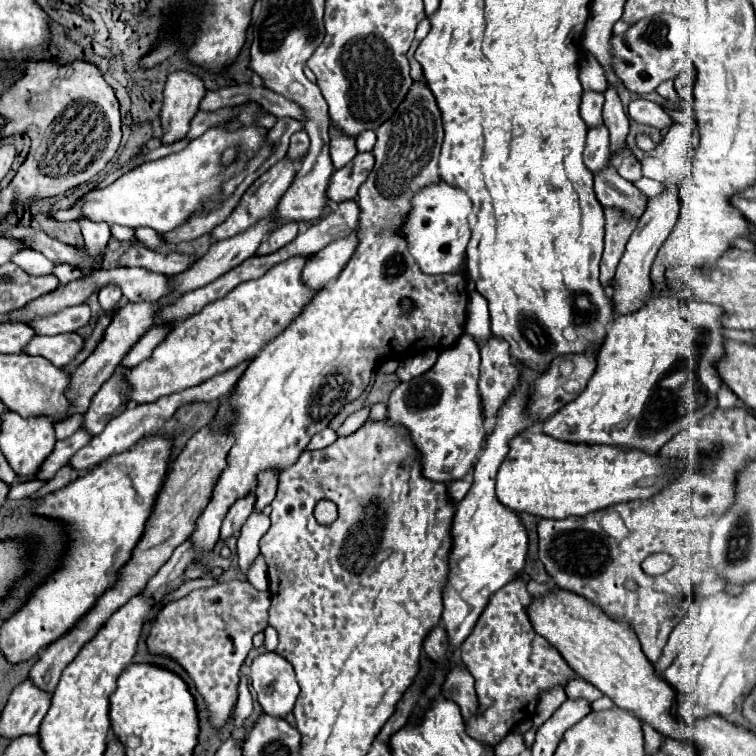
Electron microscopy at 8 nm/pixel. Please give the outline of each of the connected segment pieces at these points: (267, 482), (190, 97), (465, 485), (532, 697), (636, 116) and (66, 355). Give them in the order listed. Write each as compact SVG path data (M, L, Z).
M264 472L258 476L258 486L256 486L256 512L262 512L276 496L276 486L278 486L278 474L276 472Z
M174 70L164 88L162 104L162 126L164 126L164 144L172 144L188 132L192 116L198 112L198 104L204 98L206 88L200 76L190 70Z
M470 478L456 480L456 482L452 482L448 488L450 488L450 494L454 496L454 502L458 502L458 500L464 498L464 494L470 490Z
M528 578L510 580L490 598L472 634L460 646L460 658L476 678L476 694L480 698L478 714L466 722L468 734L490 746L496 746L520 722L530 720L544 692L576 678L576 672L560 652L534 632L528 616L532 602L534 596L528 592Z
M636 98L630 102L628 106L628 116L640 124L650 124L658 130L662 130L664 126L670 126L672 120L670 116L654 102L650 100L644 100L644 98Z
M64 332L60 336L36 336L24 348L26 354L44 356L56 366L66 366L76 360L80 348L84 348L84 338L76 332Z

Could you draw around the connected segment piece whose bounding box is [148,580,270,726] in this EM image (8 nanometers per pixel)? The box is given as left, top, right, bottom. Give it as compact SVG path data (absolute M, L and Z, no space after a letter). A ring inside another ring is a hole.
M232 580L220 582L212 588L192 590L188 596L168 602L156 616L148 648L150 652L172 656L190 678L196 682L198 692L204 696L214 726L222 726L230 716L238 698L238 670L252 650L252 638L268 626L270 594L256 590L248 582Z

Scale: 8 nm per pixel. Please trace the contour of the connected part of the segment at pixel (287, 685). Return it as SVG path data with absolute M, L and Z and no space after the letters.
M264 652L254 658L250 680L258 694L264 712L276 718L286 718L296 704L300 686L294 676L292 664L276 652Z

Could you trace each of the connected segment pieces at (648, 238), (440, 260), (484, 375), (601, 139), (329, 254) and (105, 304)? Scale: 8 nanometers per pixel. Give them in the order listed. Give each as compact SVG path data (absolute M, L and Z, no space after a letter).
M664 182L664 192L648 200L646 212L642 214L636 230L632 232L632 236L626 244L626 252L620 258L616 276L612 280L614 302L616 302L616 312L618 314L630 314L644 304L646 292L650 288L650 266L654 262L654 256L656 256L660 244L670 234L670 230L672 230L672 226L678 218L678 210L680 210L680 188Z
M438 182L422 188L412 198L412 210L404 220L402 232L408 236L410 252L414 260L420 264L426 274L444 274L456 272L466 254L466 244L470 240L468 214L470 214L470 198L464 190L448 186L446 182Z
M490 336L482 344L480 356L480 396L484 416L496 416L500 404L518 384L518 368L510 358L508 344L504 344L504 340L496 340L496 336Z
M598 126L590 128L586 136L586 148L584 148L584 164L590 168L592 174L598 174L604 170L610 160L610 140L608 140L608 128Z
M352 232L350 236L336 240L332 244L328 244L326 248L322 248L304 268L304 282L310 288L324 288L328 280L332 280L334 276L338 276L342 272L342 268L346 266L346 262L350 260L354 248L356 248L356 232Z
M104 286L98 292L98 300L100 300L100 306L102 306L104 312L112 312L116 306L120 306L124 302L124 296L122 296L120 288L116 288L116 286Z

